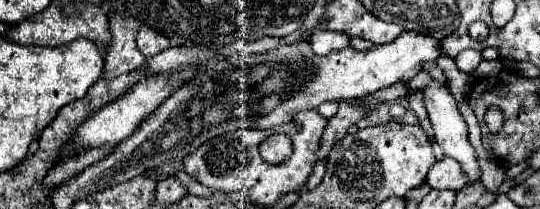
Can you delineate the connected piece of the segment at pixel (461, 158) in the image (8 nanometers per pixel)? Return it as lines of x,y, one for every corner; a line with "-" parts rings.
432,78
432,80
422,88
422,94
424,94
424,106
426,106
426,112
428,112
428,118
430,118
432,128
434,128
434,138
436,138
436,142
440,144
440,148
442,148
448,156
452,156
454,160
458,160
458,162
462,164
462,170
470,176
472,184
480,182
480,170
478,170
478,162
476,162
476,158
474,158
474,148
472,148
470,142
468,142
466,122
464,122
462,114
458,112
456,100
454,100
454,96
450,94
448,86

